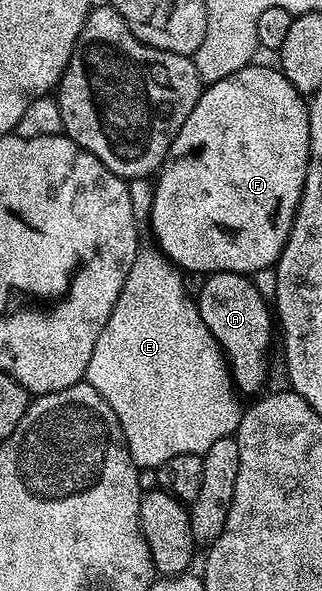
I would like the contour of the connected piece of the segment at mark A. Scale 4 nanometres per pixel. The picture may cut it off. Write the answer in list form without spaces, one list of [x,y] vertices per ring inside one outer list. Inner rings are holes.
[[[241,272],[210,273],[197,303],[205,326],[209,326],[215,340],[227,353],[242,389],[244,386],[247,391],[258,393],[267,374],[266,348],[271,338],[271,318],[252,277]]]

